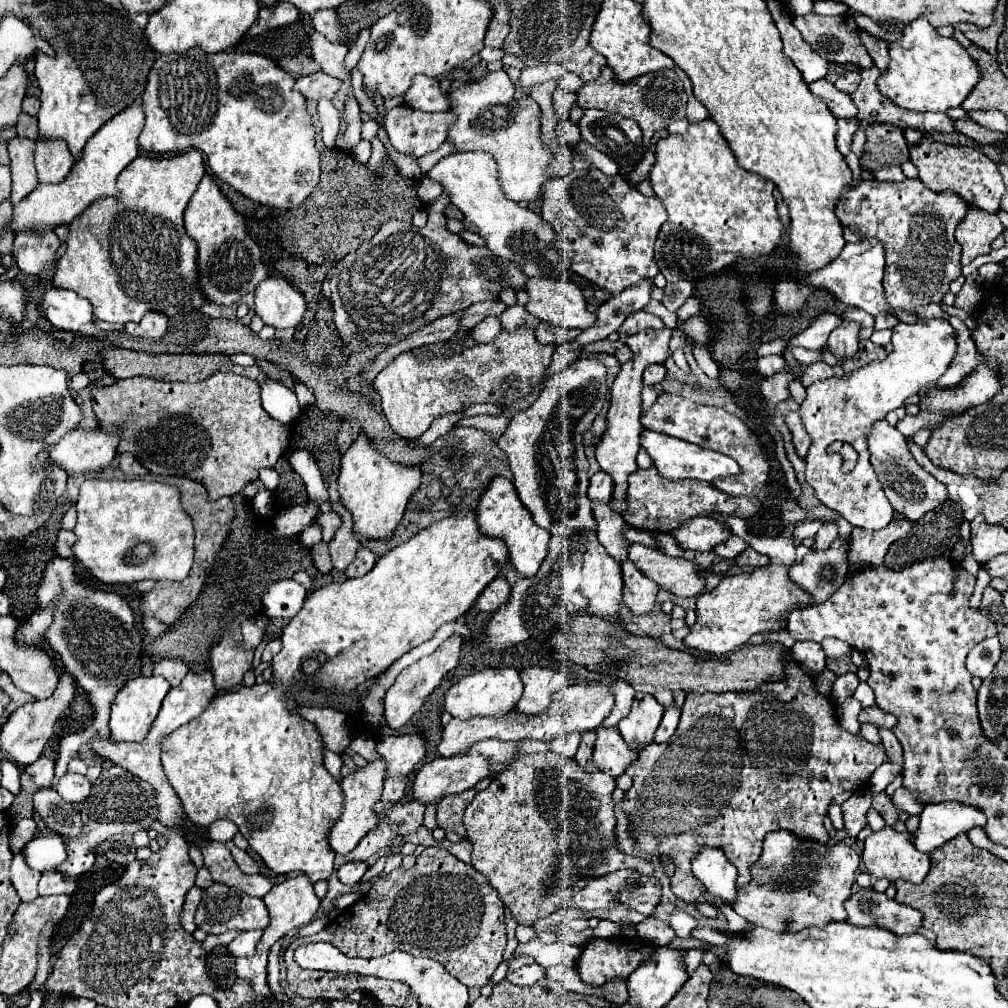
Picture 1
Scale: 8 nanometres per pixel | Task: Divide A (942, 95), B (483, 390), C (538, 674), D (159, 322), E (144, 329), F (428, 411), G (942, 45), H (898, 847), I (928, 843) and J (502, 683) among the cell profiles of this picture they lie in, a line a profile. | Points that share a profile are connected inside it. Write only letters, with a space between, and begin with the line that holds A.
A G
B F
C
D E
H
I
J

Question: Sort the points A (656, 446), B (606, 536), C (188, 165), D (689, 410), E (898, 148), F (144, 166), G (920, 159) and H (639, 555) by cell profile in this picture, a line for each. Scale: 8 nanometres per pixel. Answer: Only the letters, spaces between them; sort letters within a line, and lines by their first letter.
A
B
C F
D
E
G
H

